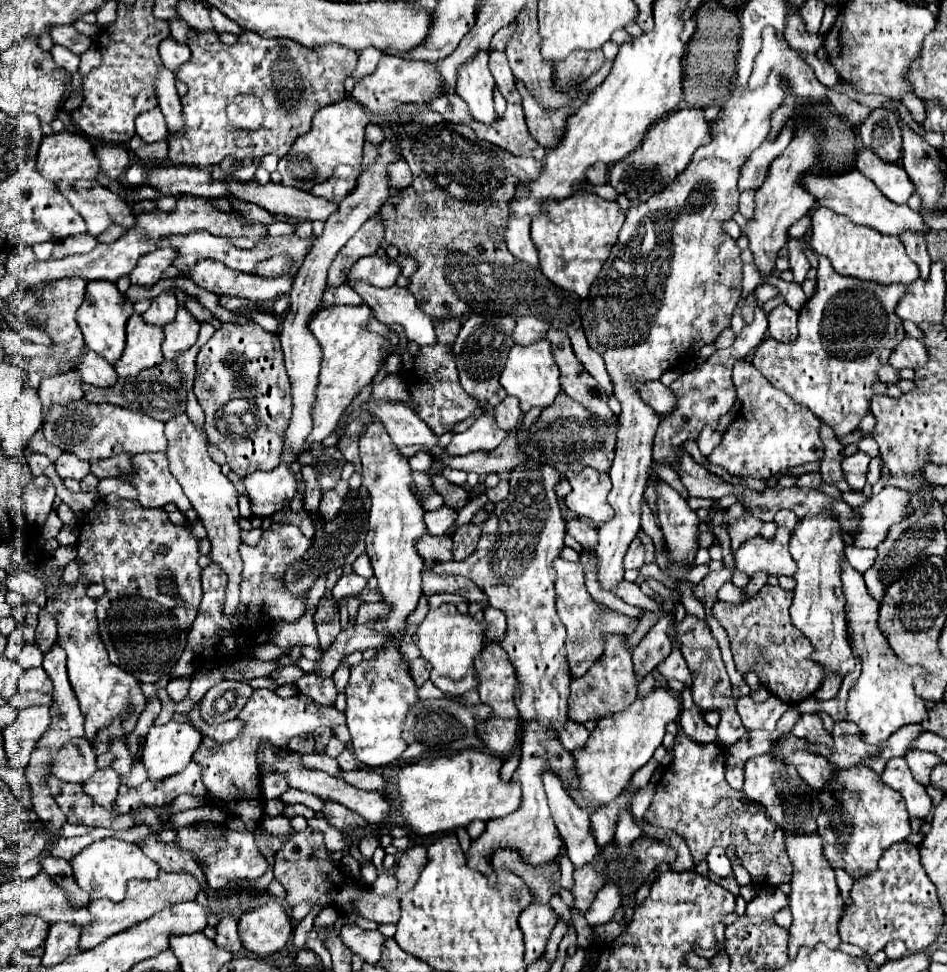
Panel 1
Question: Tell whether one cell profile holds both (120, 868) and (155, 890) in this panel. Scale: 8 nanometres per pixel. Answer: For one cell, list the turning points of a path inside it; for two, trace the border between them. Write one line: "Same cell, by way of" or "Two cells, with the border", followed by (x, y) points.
Two cells, with the border (91, 900), (108, 898), (109, 900), (115, 901), (116, 903), (122, 902), (126, 896), (128, 881), (155, 881), (159, 877), (161, 870)

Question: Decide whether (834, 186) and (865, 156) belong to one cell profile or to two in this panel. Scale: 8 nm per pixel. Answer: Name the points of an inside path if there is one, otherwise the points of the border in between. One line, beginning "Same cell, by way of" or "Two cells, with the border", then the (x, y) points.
Two cells, with the border (855, 168), (858, 168), (858, 171), (868, 177), (870, 181), (873, 181), (874, 185), (890, 201), (898, 205), (906, 204)

